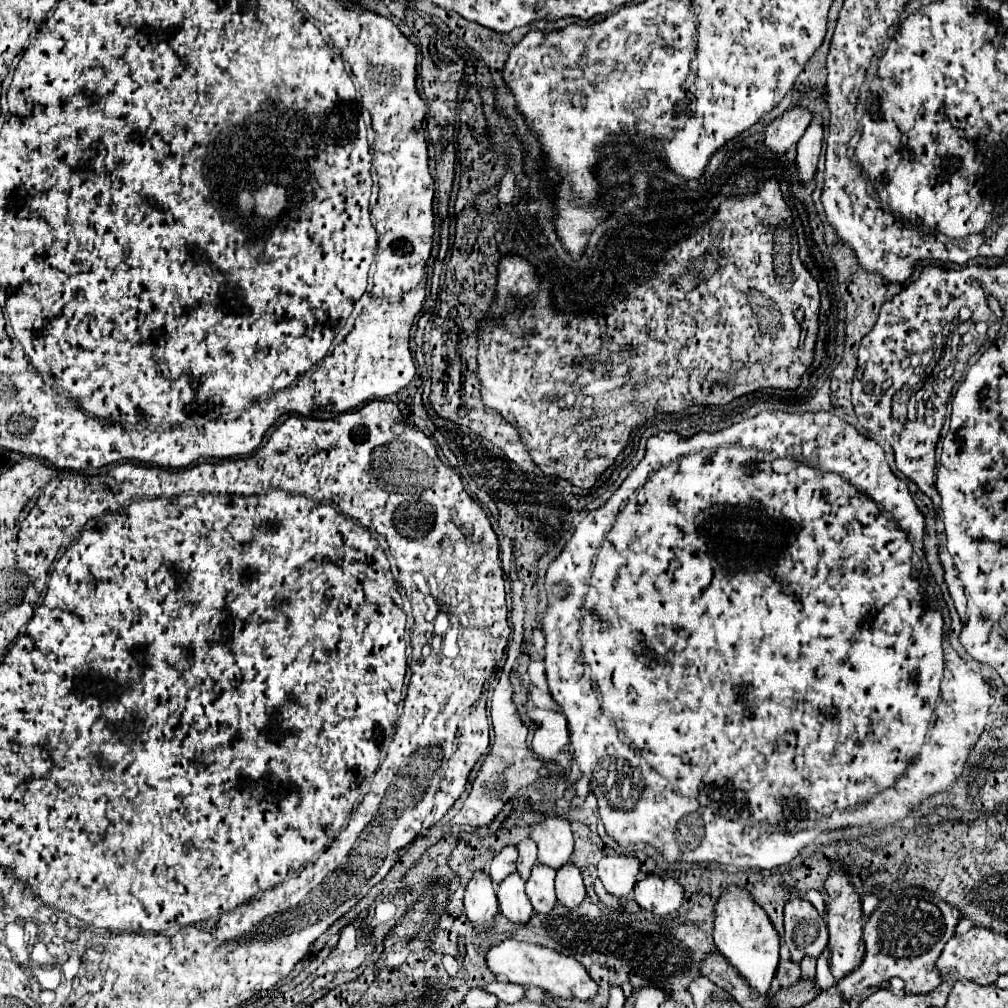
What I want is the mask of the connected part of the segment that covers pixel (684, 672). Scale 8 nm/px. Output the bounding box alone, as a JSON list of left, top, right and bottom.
[541,412,998,870]

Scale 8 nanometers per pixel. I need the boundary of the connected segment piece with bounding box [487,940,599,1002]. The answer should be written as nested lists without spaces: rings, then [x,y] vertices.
[[[503,940],[501,944],[493,946],[487,952],[487,964],[497,974],[499,980],[511,984],[525,984],[525,986],[539,986],[541,990],[549,992],[551,996],[559,998],[577,998],[587,1002],[599,990],[597,982],[589,976],[589,972],[577,960],[563,956],[547,946],[535,946],[519,940]]]

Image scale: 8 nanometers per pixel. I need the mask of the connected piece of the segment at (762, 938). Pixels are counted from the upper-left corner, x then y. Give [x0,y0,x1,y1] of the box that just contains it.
[713,886,779,996]

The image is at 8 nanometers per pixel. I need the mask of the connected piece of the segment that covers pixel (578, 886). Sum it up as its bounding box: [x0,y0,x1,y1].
[555,864,585,910]

